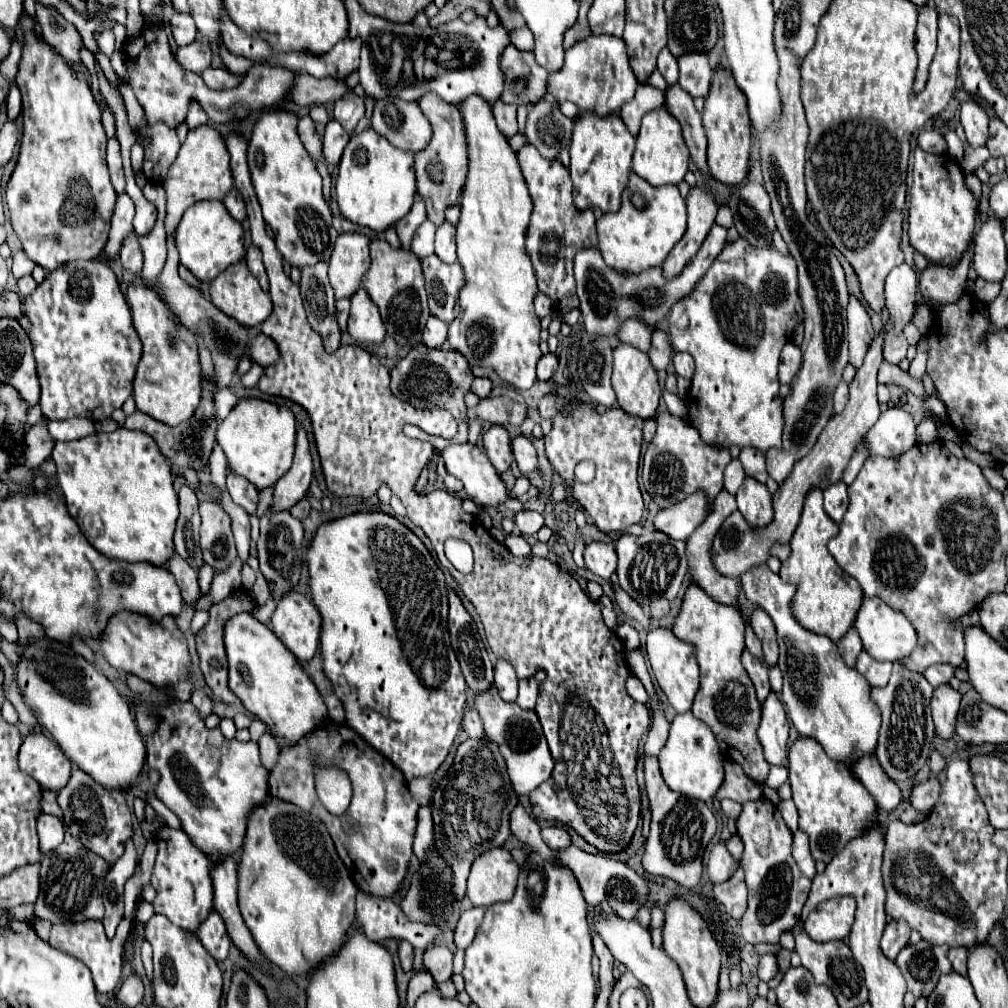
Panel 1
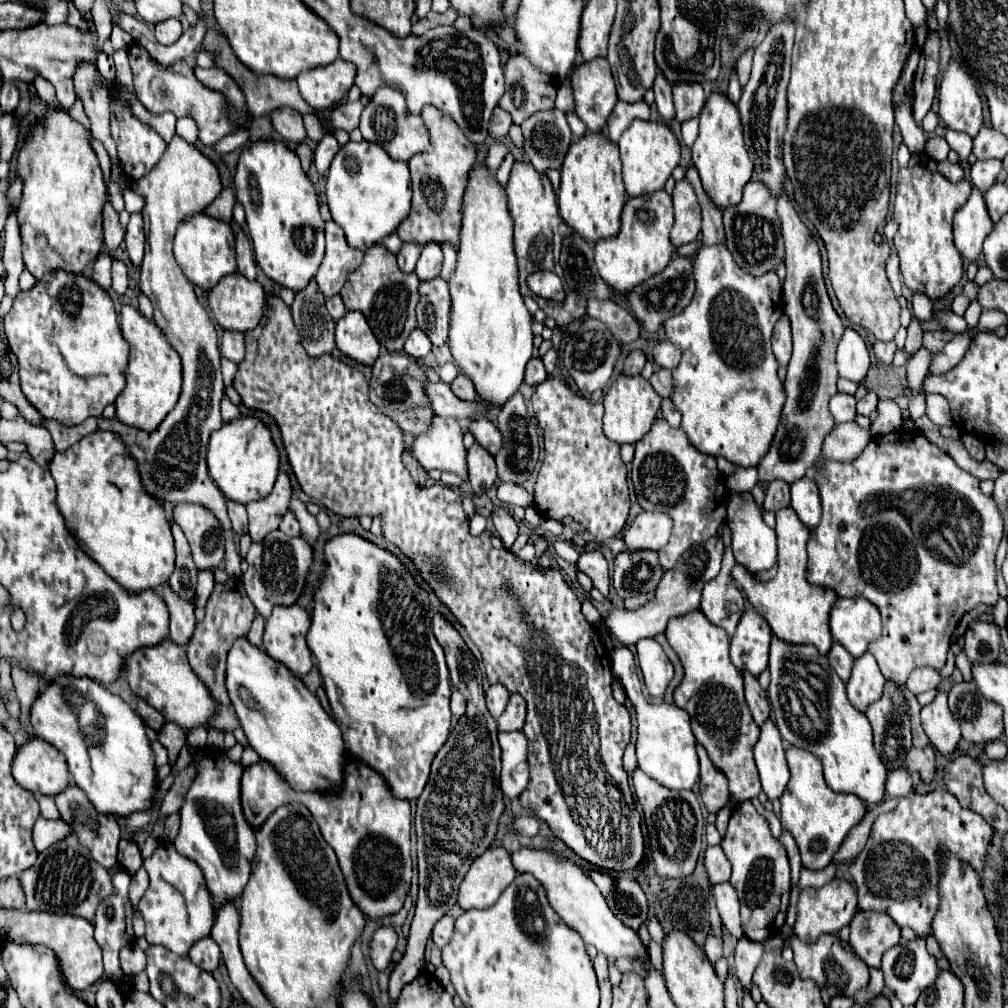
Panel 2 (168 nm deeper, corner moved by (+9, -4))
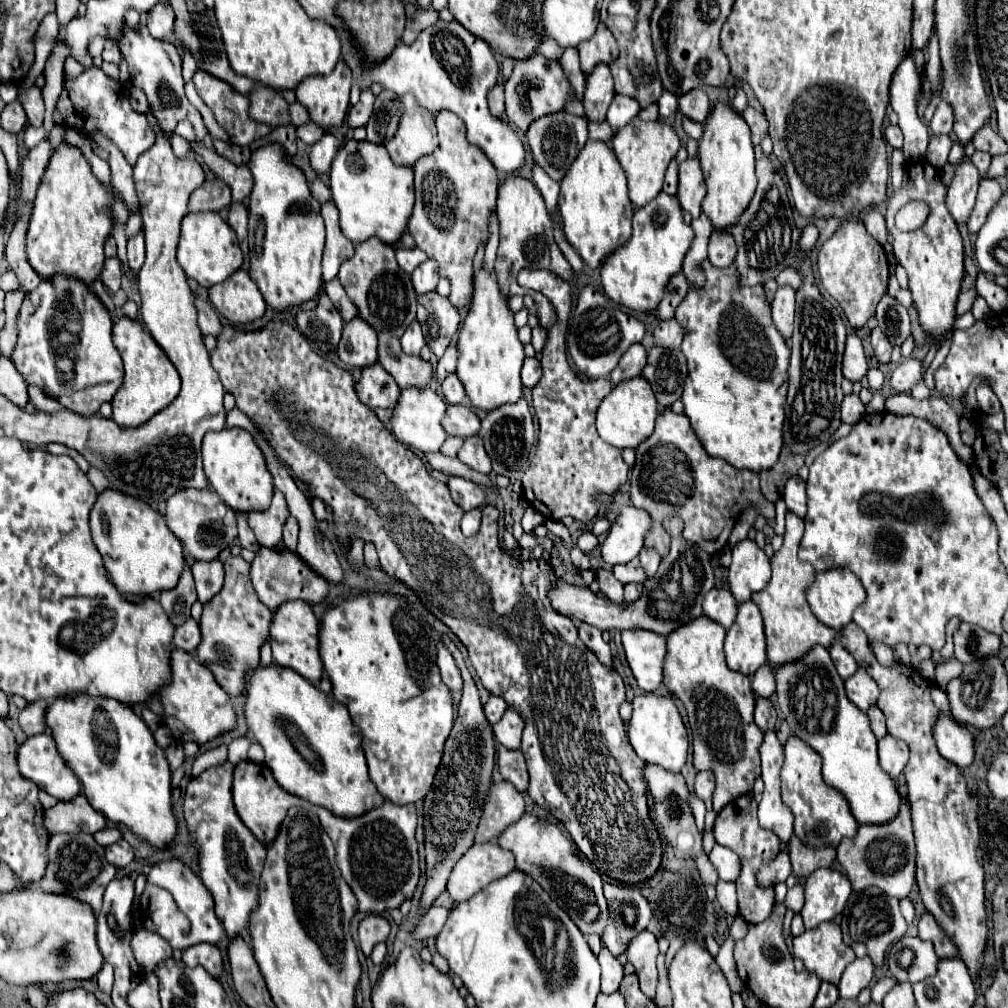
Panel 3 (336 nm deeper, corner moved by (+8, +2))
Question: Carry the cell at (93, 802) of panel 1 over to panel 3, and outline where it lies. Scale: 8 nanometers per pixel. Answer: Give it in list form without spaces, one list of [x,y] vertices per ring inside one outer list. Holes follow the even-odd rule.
[[[119,840],[113,846],[105,846],[105,856],[107,856],[109,864],[113,864],[117,868],[125,868],[133,860],[133,850],[125,840]]]

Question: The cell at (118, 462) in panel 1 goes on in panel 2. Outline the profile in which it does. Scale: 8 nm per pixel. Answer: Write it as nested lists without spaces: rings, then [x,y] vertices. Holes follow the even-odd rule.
[[[94,432],[70,446],[62,454],[54,454],[50,460],[50,472],[58,486],[58,508],[68,520],[68,528],[74,532],[80,546],[92,560],[96,560],[108,576],[112,576],[128,592],[142,592],[168,582],[174,572],[174,538],[162,506],[152,500],[144,488],[140,488],[140,472],[136,472],[136,460],[124,452],[124,442],[116,440],[112,432]]]

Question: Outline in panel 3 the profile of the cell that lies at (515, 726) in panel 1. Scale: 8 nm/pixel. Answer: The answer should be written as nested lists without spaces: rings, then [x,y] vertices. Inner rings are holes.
[[[499,746],[499,772],[503,780],[513,782],[513,786],[517,786],[519,792],[527,790],[529,774],[525,758],[519,750],[505,750],[503,746]]]

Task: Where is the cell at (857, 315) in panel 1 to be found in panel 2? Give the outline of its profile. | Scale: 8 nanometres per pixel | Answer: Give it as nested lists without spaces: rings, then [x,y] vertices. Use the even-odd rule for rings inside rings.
[[[848,328],[838,343],[838,373],[842,378],[848,378],[856,384],[860,384],[868,372],[870,356],[866,350],[866,344],[858,332]]]

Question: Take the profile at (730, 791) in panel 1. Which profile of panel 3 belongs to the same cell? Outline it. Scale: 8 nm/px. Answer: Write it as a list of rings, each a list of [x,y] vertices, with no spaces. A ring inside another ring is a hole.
[[[697,772],[695,794],[705,802],[705,806],[711,806],[713,790],[715,790],[715,778],[713,778],[713,774],[709,774],[709,772]]]

